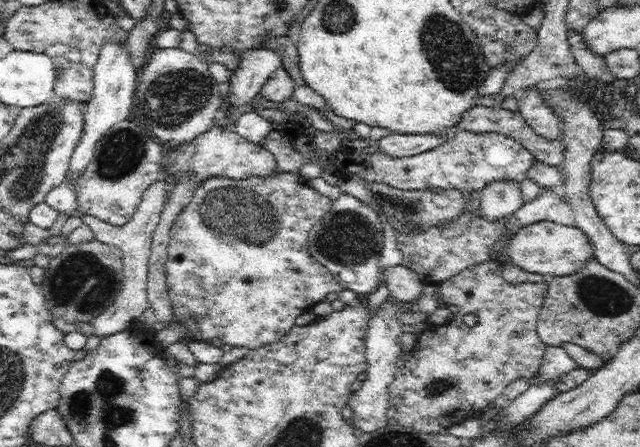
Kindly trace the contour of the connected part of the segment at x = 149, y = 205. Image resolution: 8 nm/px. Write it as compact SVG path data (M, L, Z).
M169 176L156 180L152 186L149 186L142 196L140 204L138 204L132 218L123 225L113 225L109 222L100 220L92 215L83 215L81 219L84 224L90 227L92 235L96 240L104 244L112 244L118 247L123 253L123 273L124 282L119 293L116 295L114 302L108 308L92 318L89 322L93 326L93 334L99 337L110 336L116 332L126 330L132 320L140 319L142 312L149 307L147 276L149 272L148 258L151 254L152 234L158 226L158 222L163 211L163 206L167 203L167 196L171 188Z

